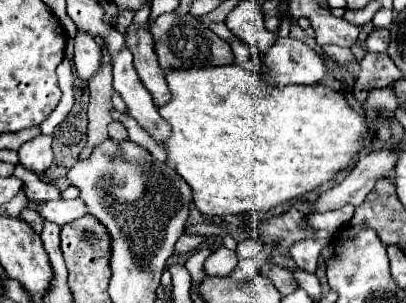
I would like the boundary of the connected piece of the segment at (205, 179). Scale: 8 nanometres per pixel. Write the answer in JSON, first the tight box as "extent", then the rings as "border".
{"extent":[158,64,374,216],"border":[[[226,64],[226,66],[206,66],[206,68],[174,68],[166,72],[166,82],[170,88],[170,102],[158,108],[158,114],[170,124],[172,134],[170,138],[164,142],[166,148],[166,156],[168,160],[174,164],[174,170],[188,182],[188,186],[192,188],[192,200],[196,204],[196,208],[202,214],[208,216],[224,216],[224,214],[240,214],[240,212],[248,212],[248,210],[258,210],[258,212],[266,212],[278,204],[284,204],[286,200],[298,198],[318,186],[322,186],[324,182],[328,182],[338,170],[342,170],[344,166],[350,164],[350,160],[354,160],[362,150],[370,150],[372,142],[374,142],[374,132],[368,128],[366,118],[352,110],[344,96],[340,92],[334,92],[328,86],[288,86],[288,88],[268,88],[264,82],[260,82],[260,78],[246,68],[240,68],[238,64]]]}

